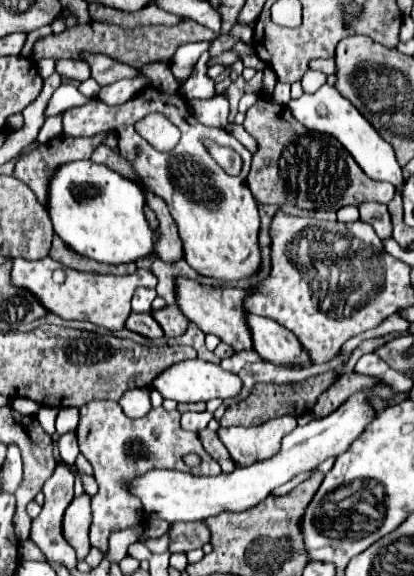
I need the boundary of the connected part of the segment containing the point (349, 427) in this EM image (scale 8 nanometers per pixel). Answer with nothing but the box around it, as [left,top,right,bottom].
[128,383,394,523]

